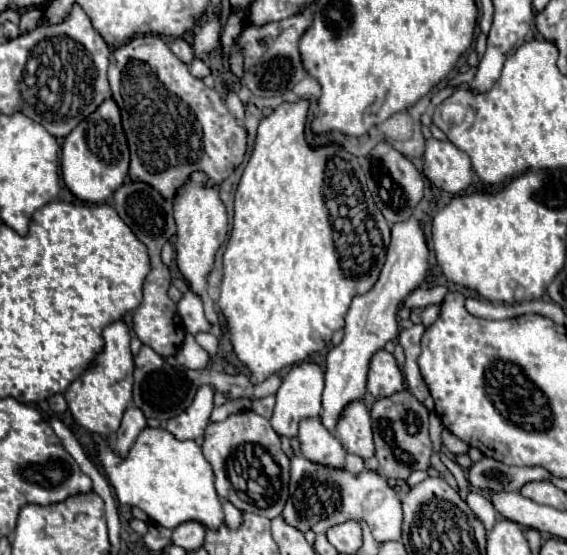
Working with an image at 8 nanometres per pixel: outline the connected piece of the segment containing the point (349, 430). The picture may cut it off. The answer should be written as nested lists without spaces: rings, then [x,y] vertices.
[[[362,400],[348,402],[336,422],[336,436],[348,452],[354,452],[362,458],[374,454],[370,412]]]

